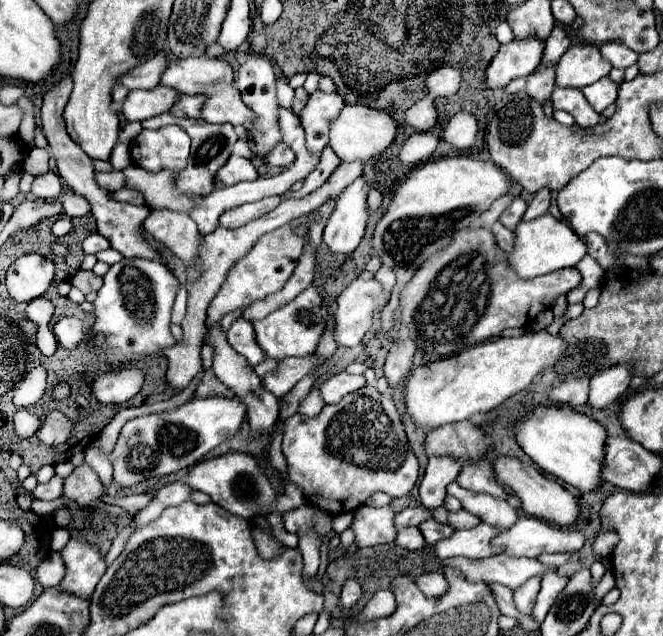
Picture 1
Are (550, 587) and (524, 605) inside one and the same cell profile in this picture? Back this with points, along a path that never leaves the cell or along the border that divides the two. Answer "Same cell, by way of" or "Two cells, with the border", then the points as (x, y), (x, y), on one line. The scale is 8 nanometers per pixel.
Two cells, with the border (532, 615), (532, 611), (536, 602), (536, 597), (540, 590), (543, 575)

